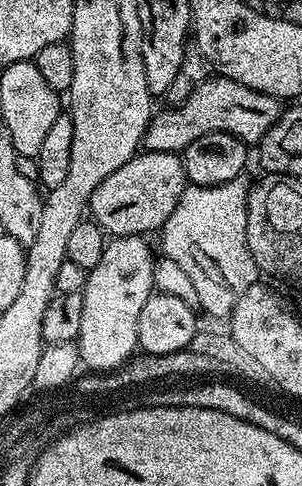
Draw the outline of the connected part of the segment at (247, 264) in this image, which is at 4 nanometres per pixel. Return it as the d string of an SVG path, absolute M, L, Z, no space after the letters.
M246 174L212 187L188 185L177 201L177 209L163 222L162 254L177 261L199 294L199 307L226 320L241 293L260 278L261 272L246 244L247 198L252 184Z

